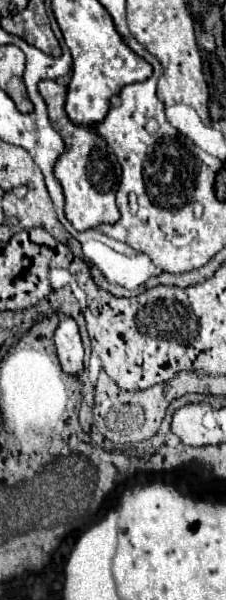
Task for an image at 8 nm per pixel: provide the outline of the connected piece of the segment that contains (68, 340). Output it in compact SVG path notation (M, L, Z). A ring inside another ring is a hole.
M63 319L55 331L55 345L61 367L67 375L79 377L83 373L83 343L73 319Z

